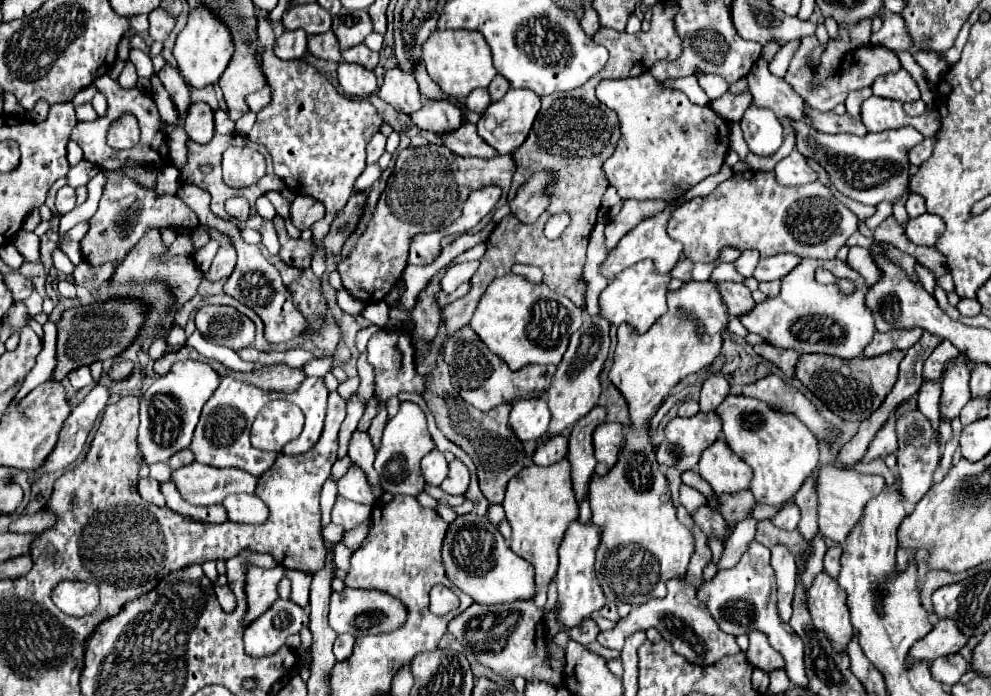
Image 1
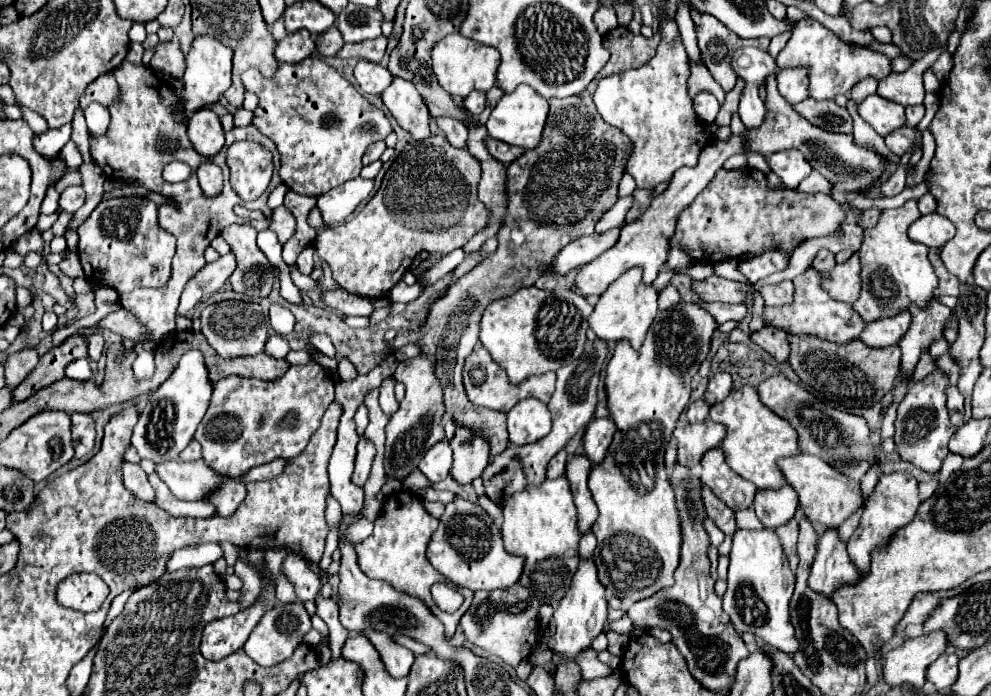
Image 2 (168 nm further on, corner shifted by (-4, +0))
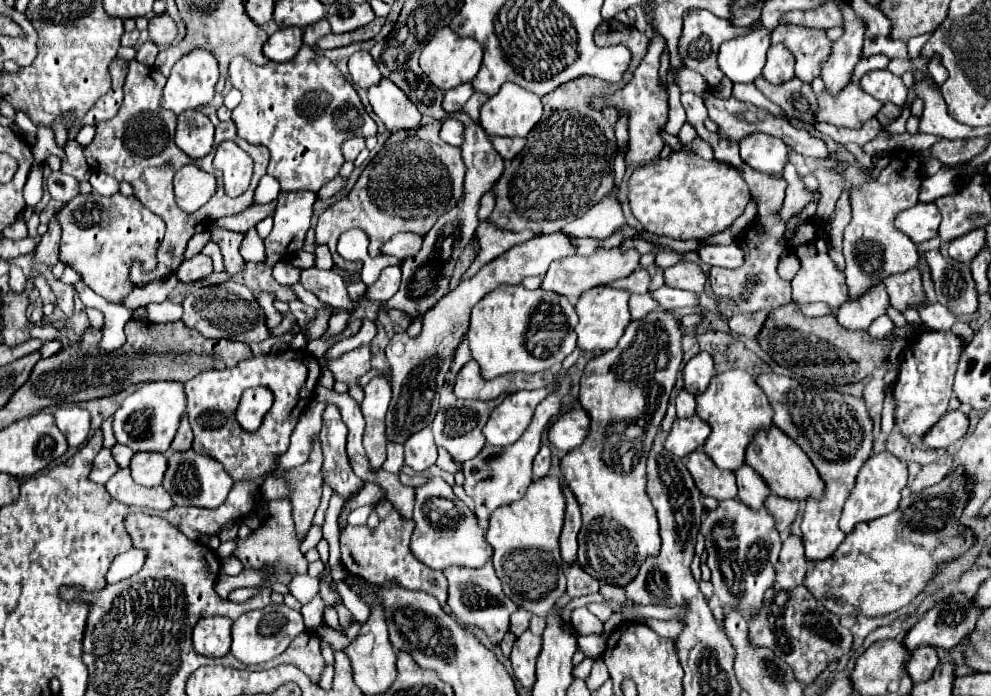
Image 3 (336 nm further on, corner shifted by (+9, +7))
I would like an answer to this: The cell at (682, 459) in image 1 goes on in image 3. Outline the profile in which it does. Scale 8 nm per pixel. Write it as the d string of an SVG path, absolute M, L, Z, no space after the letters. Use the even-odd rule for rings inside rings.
M697 415L689 419L675 419L673 429L665 441L665 449L677 457L687 457L691 451L703 447L709 433L709 423L701 421Z

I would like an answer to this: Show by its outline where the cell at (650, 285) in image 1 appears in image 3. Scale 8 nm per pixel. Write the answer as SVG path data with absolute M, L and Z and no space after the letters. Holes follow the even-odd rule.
M597 285L597 287L587 289L575 305L575 311L579 315L579 323L575 327L575 333L579 337L577 345L585 351L611 351L611 349L615 349L625 327L631 323L629 297L631 297L631 293L627 289L615 289L611 285Z

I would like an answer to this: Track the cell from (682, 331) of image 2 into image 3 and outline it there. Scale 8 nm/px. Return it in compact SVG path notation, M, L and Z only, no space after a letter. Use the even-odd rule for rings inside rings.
M659 307L647 313L645 317L631 321L619 345L613 351L605 351L585 365L581 377L579 403L591 417L591 431L579 449L567 453L561 459L561 473L571 491L575 493L583 515L583 525L579 531L577 563L585 573L589 573L599 583L625 587L637 577L637 571L647 557L659 555L661 549L659 523L655 509L649 501L649 495L645 491L647 455L653 447L653 439L665 417L669 395L677 381L677 373L681 371L683 363L681 339L683 339L681 319L671 311Z

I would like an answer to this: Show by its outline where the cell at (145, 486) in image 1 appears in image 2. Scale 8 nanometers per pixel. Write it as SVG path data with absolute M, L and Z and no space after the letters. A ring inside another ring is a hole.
M130 462L122 464L122 482L140 500L144 500L144 502L152 502L154 500L152 498L154 496L152 486L148 484L148 478L146 478L144 470L140 468L140 464L130 464Z

